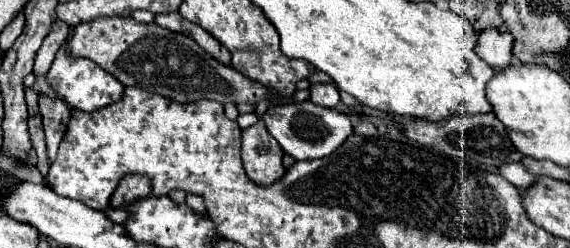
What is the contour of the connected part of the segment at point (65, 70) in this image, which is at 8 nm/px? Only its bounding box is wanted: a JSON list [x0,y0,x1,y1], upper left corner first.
[47,26,123,112]

